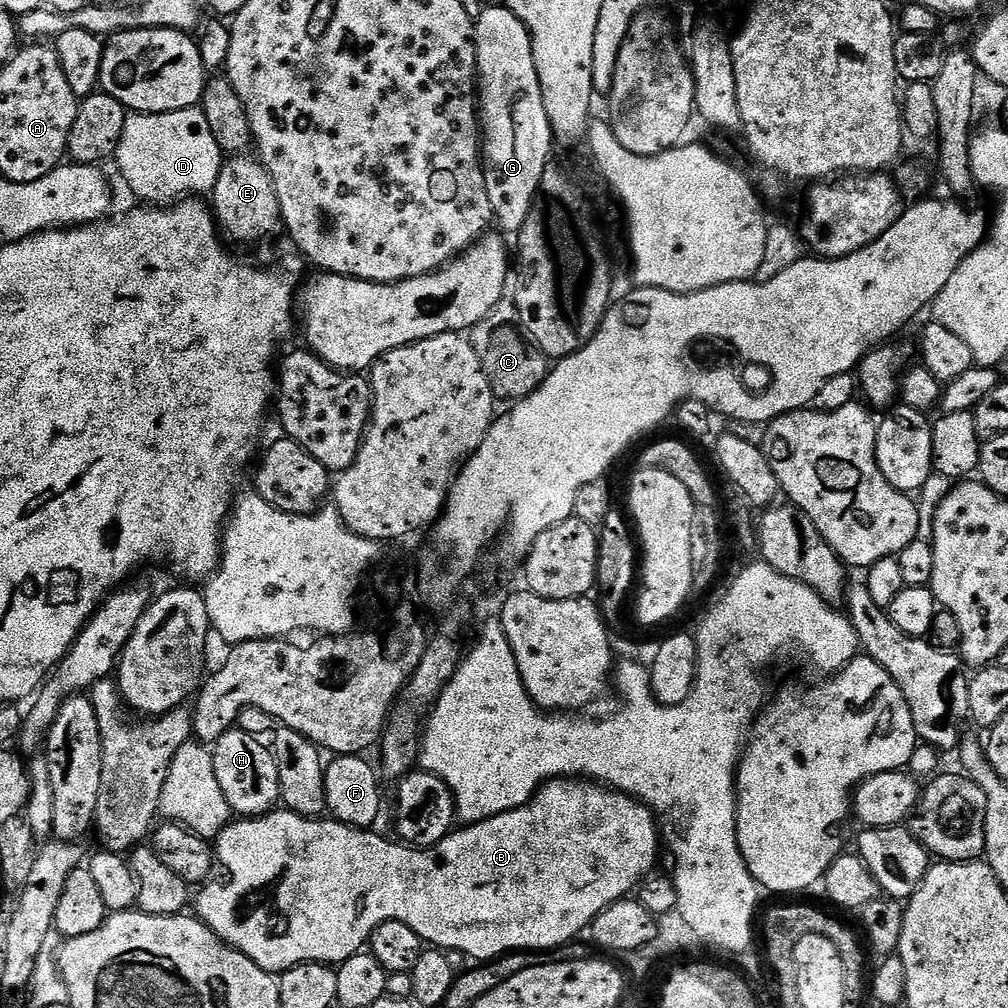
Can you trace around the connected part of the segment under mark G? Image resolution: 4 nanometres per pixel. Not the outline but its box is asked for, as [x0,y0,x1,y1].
[474,6,554,234]

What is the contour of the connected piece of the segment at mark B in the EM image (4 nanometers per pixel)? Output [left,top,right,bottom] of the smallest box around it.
[194,778,660,974]

